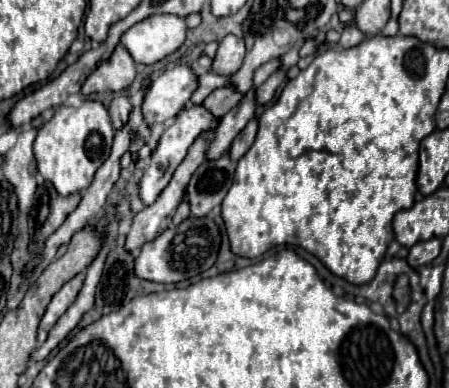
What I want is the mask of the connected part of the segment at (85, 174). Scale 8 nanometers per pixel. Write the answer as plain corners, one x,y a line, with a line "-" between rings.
85,100
81,108
55,108
55,114
49,122
39,128
39,134
33,144
35,160
39,174
49,180
59,196
71,196
83,192
93,182
97,168
109,158
115,130
109,120
109,112
101,102

